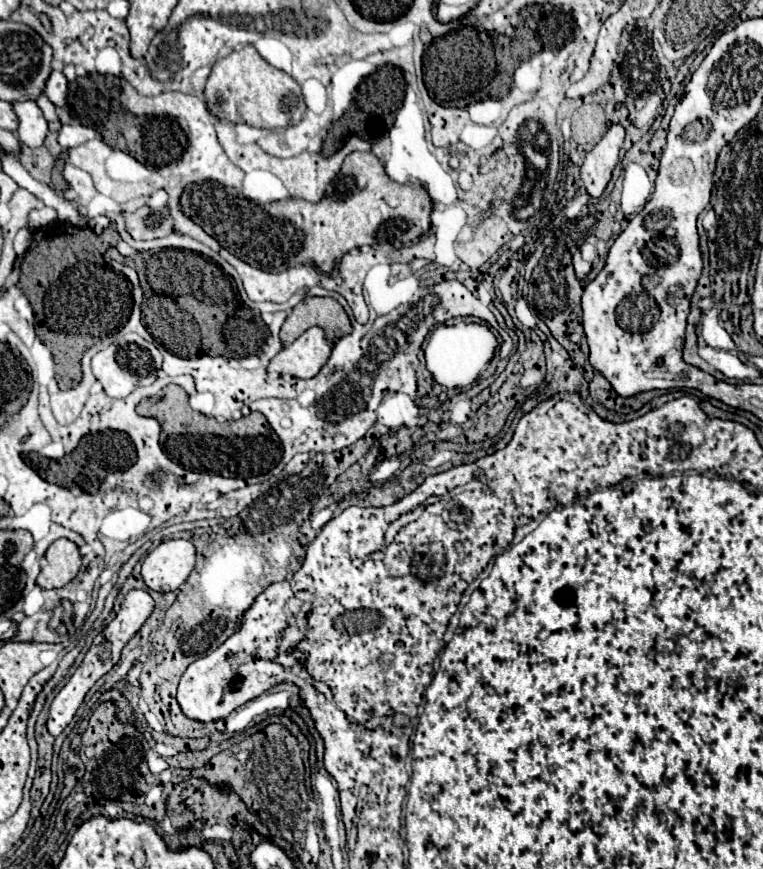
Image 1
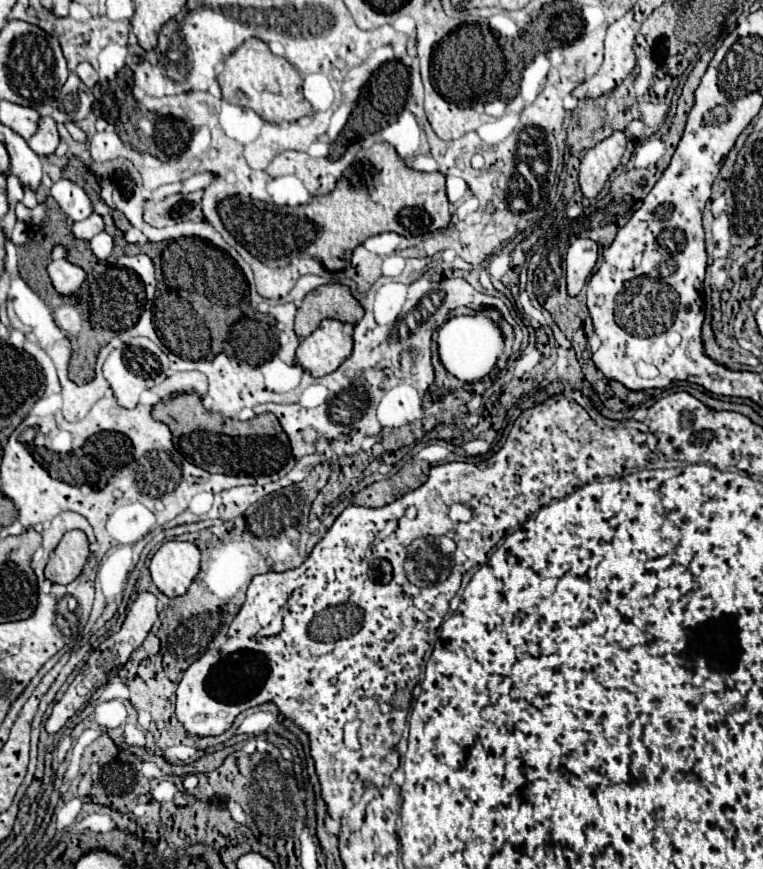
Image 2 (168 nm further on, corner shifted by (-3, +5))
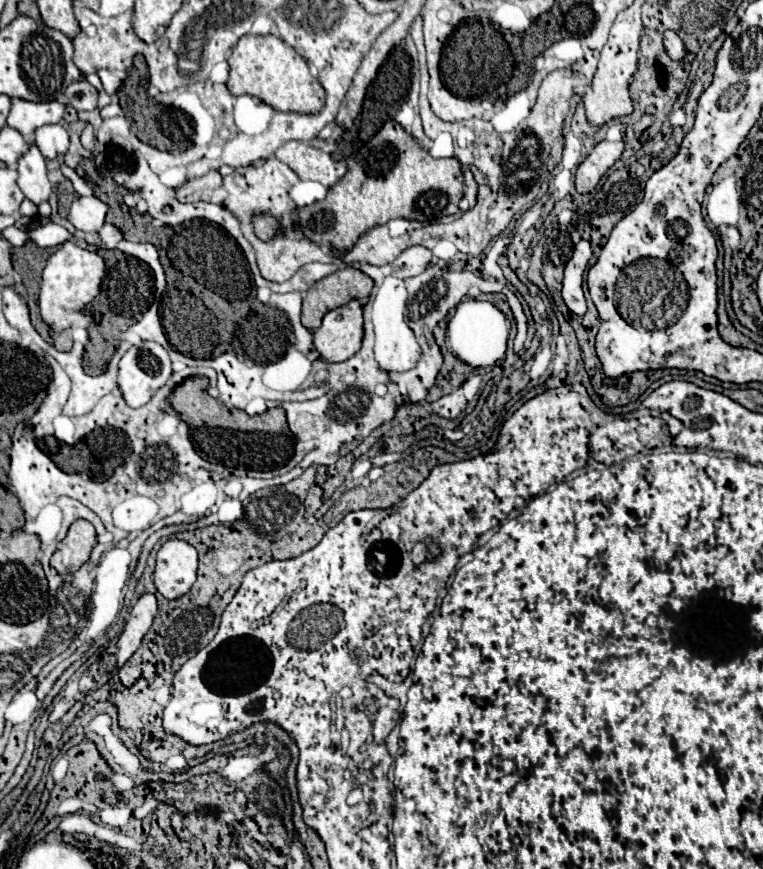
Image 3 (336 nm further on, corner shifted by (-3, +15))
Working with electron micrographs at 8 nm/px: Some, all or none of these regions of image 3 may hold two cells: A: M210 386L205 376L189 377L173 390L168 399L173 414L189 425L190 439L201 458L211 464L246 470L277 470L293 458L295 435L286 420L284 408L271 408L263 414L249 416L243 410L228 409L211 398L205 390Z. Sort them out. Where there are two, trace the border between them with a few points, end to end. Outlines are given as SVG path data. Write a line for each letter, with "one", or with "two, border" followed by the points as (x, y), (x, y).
A: one

